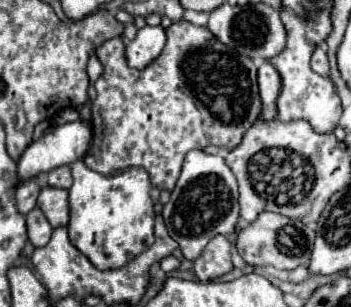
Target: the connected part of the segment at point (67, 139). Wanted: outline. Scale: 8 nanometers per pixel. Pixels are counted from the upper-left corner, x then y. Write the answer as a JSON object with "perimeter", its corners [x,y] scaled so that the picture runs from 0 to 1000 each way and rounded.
{"perimeter":[[[228,394],[165,410],[142,436],[97,456],[51,521],[57,586],[97,580],[114,560],[142,560],[165,541],[228,521],[256,476],[262,423]]]}

